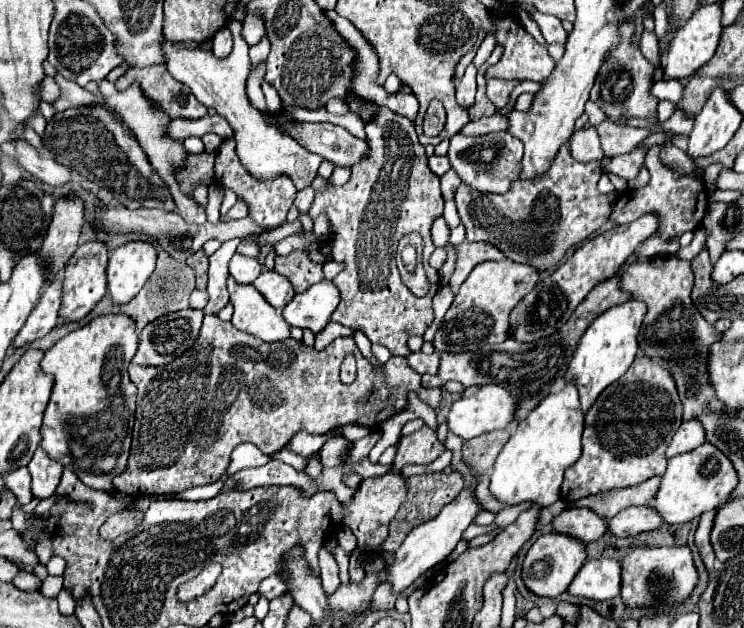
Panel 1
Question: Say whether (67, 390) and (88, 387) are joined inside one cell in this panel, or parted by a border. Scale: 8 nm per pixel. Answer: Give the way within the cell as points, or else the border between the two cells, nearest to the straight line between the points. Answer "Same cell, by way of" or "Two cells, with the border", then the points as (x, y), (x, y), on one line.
Same cell, by way of (77, 394)

